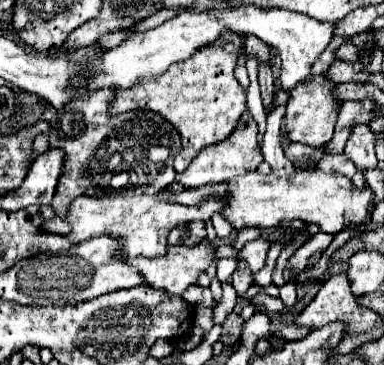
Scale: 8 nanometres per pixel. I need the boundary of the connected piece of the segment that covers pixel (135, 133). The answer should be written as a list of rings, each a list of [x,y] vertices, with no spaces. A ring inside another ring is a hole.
[[[96,89],[90,95],[76,97],[62,105],[48,121],[48,149],[64,151],[64,167],[56,185],[52,209],[58,217],[64,217],[66,207],[78,195],[104,197],[112,193],[112,179],[118,171],[128,173],[126,189],[152,195],[152,189],[166,189],[172,185],[176,171],[172,167],[176,153],[180,151],[180,135],[174,125],[152,111],[128,111],[116,117],[108,117],[108,101],[112,89]],[[150,159],[150,163],[148,163]]]

